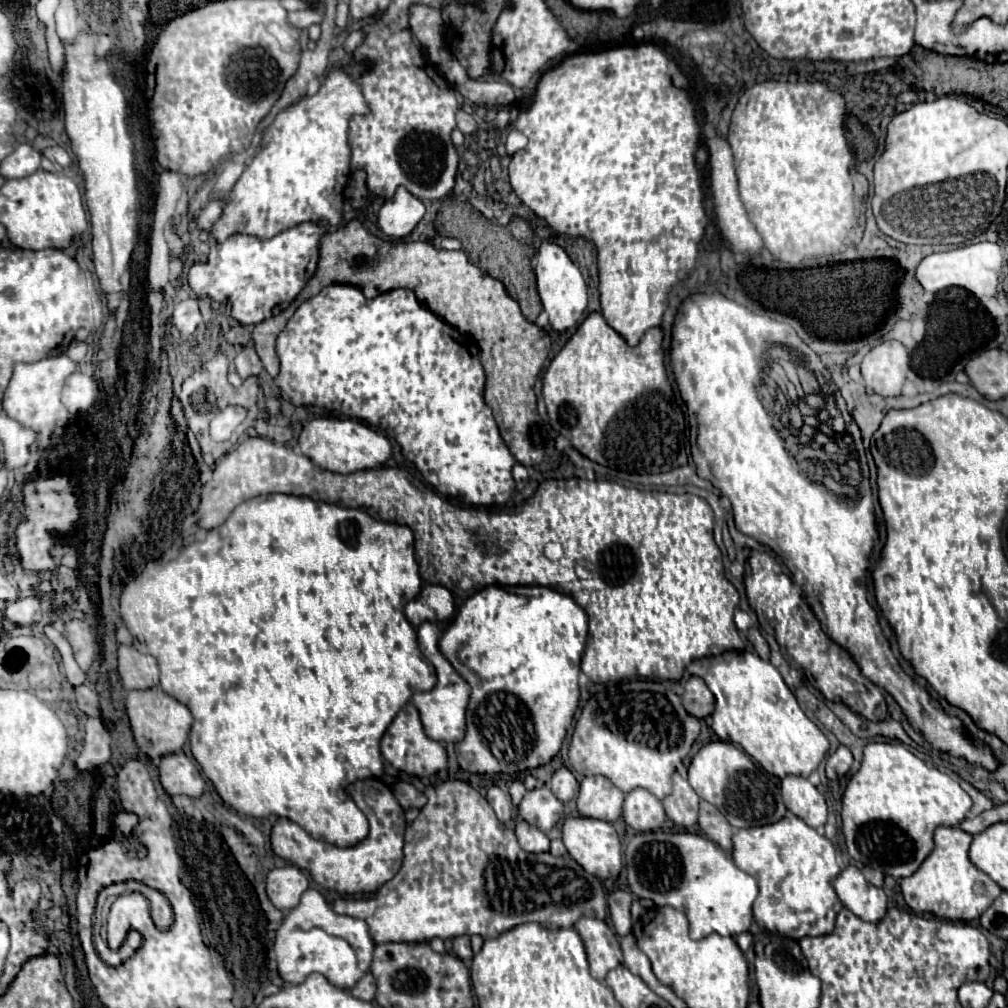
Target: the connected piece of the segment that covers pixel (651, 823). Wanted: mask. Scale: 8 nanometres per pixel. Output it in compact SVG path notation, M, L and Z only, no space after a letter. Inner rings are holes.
M635 788L625 796L623 818L637 832L653 832L663 826L665 810L659 798L643 788Z

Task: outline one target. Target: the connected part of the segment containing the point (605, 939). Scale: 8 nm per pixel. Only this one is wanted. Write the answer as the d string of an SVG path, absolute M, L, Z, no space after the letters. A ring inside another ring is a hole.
M581 918L575 928L585 942L593 978L603 982L609 970L623 964L623 952L613 928L599 918Z

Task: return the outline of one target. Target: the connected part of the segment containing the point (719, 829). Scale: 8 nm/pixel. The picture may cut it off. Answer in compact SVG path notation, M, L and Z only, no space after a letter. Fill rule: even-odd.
M701 802L699 806L699 828L707 838L717 842L725 852L733 850L733 842L731 842L733 828L729 826L729 822L725 822L725 816L709 802Z

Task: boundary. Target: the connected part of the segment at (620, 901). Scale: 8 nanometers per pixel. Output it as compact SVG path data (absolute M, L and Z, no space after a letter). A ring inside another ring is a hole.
M617 890L611 892L609 896L609 912L611 912L611 920L613 920L613 928L619 936L625 936L631 932L631 914L629 914L629 906L631 906L631 894L625 890Z

